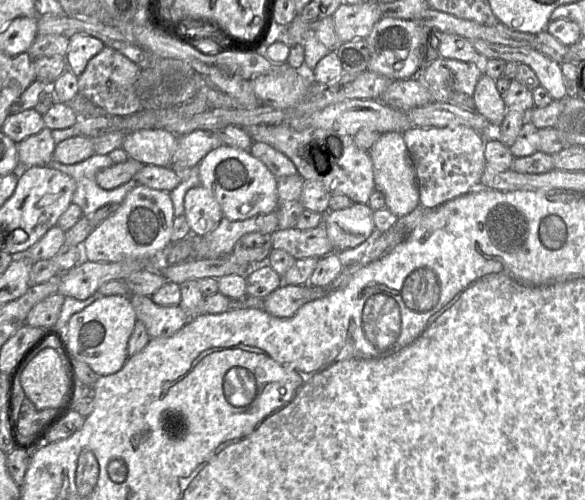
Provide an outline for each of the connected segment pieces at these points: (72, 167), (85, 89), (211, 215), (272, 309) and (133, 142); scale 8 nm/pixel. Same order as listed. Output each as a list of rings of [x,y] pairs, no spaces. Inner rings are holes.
[[[94,154],[73,164],[50,160],[47,166],[66,173],[75,180],[76,189],[72,196],[72,203],[81,207],[83,216],[89,216],[106,204],[121,204],[129,191],[137,185],[135,178],[131,178],[114,189],[101,188],[96,182],[97,172],[113,164],[108,154]]]
[[[104,46],[88,61],[84,71],[78,76],[79,94],[111,115],[133,114],[141,109],[140,101],[135,94],[135,82],[139,73],[140,67],[136,63],[117,50]]]
[[[202,184],[192,187],[186,192],[184,215],[191,228],[190,235],[196,236],[209,233],[224,218],[219,202]]]
[[[281,285],[264,298],[264,310],[278,318],[290,318],[310,301],[309,286]]]
[[[144,129],[128,133],[122,144],[130,158],[143,164],[170,166],[179,136],[166,129]]]

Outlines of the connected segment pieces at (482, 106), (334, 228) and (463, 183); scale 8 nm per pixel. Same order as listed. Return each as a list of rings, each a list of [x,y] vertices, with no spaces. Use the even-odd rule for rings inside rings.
[[[482,74],[476,85],[473,99],[475,111],[483,115],[494,130],[499,128],[505,117],[507,106],[497,90],[496,80]]]
[[[359,203],[342,210],[328,211],[322,224],[336,253],[360,245],[375,230],[373,210],[367,204]]]
[[[467,126],[411,127],[402,133],[412,158],[419,205],[433,209],[480,187],[485,169],[485,137]]]

